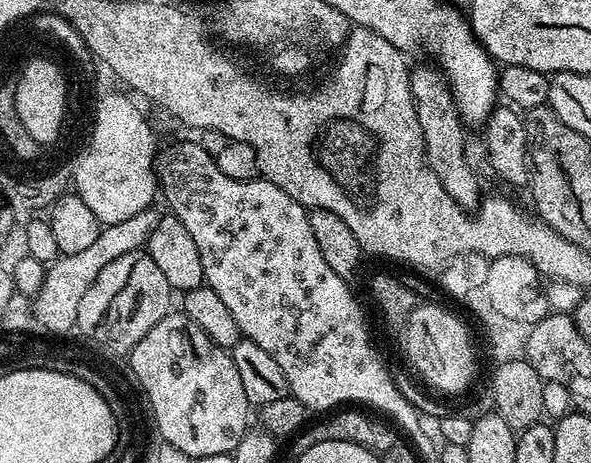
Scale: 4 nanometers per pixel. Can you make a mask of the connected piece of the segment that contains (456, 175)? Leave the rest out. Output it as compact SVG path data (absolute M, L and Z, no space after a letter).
M437 67L414 68L410 73L410 93L416 106L416 118L420 118L420 130L424 134L426 164L440 178L444 190L463 208L470 210L479 203L483 185L467 165L464 158L464 142L468 135L458 114L458 106L450 93L450 85Z

